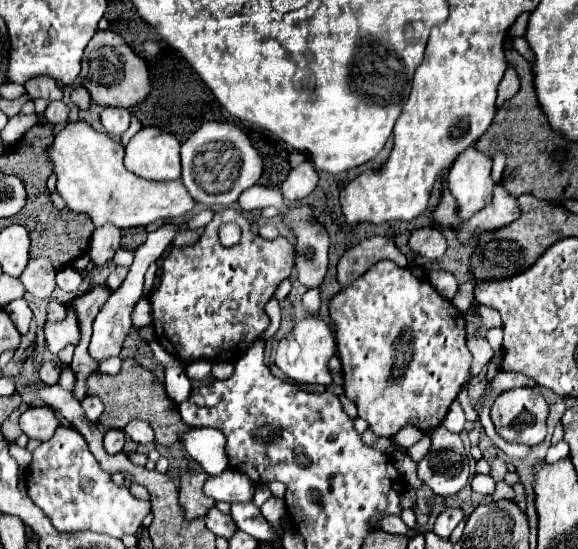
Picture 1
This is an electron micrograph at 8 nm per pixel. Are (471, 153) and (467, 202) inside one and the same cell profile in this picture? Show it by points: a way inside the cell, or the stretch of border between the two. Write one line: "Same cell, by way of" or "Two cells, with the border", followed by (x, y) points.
Same cell, by way of (463, 175)

